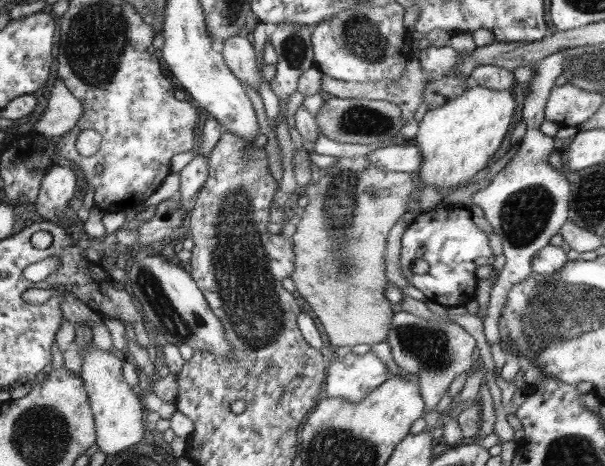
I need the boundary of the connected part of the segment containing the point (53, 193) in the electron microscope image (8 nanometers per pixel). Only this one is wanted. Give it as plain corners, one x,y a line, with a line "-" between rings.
54,163
48,174
44,175
39,198
35,208
43,219
58,216
76,192
76,174
66,166

